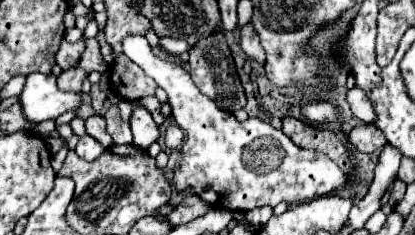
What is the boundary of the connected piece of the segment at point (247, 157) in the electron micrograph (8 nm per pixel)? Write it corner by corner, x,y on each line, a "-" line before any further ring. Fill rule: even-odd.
128,36
122,46
124,54
142,66
142,70
168,94
172,118
186,132
186,140
180,146
184,158
180,166
176,166
172,178
172,186
178,194
192,192
212,208
248,212
260,206
274,208
280,202
310,202
344,190
354,182
354,178
344,174
328,156
292,144
282,130
272,128
268,122
260,118
238,122
234,114
220,110
208,96
200,94
190,74
178,62
156,56
144,36

